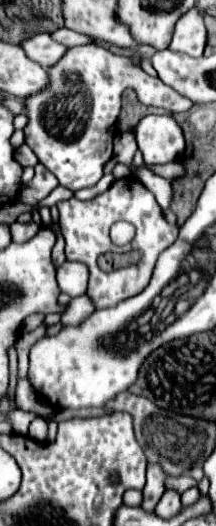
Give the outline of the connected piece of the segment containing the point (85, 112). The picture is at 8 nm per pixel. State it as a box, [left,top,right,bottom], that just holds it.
[23,44,193,192]

